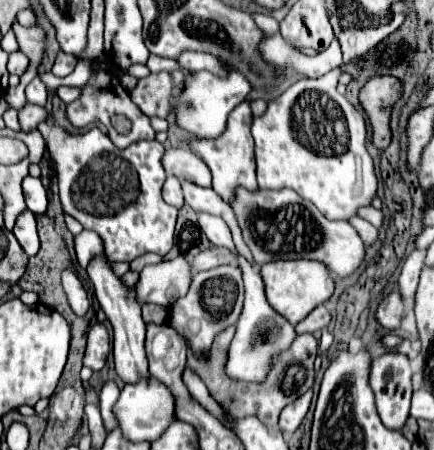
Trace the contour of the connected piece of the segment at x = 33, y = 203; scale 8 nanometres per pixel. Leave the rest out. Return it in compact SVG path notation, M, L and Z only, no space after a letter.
M27 176L23 182L23 194L25 194L25 202L27 208L35 214L35 216L43 216L47 212L49 206L49 198L47 198L47 190L41 184L39 178Z

